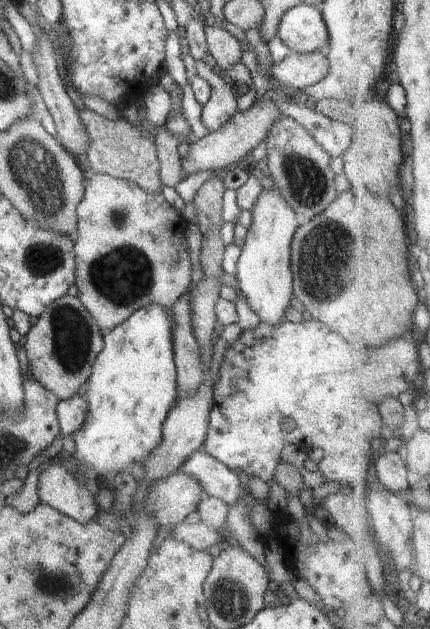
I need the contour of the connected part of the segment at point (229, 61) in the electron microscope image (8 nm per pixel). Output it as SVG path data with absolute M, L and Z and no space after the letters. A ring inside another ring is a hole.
M209 23L203 25L209 53L221 69L230 69L242 58L240 35L232 28Z

